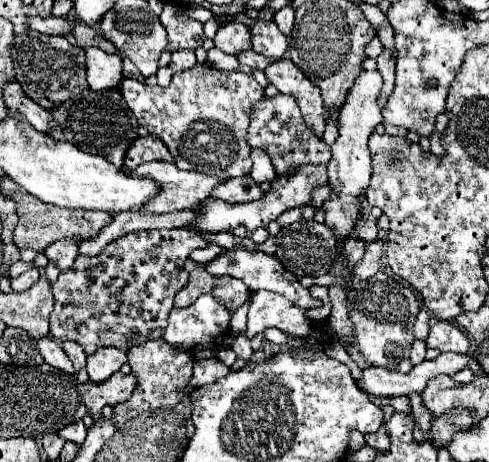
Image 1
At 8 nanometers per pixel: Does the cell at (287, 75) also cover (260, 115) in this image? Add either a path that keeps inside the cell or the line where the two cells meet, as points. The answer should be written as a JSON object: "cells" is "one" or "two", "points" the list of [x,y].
{"cells":"two","points":[[278,92],[295,97],[305,125],[319,137]]}

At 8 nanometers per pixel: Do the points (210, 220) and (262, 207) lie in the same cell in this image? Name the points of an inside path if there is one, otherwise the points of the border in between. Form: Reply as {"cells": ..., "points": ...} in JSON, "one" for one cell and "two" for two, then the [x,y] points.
{"cells":"one","points":[[236,215]]}

